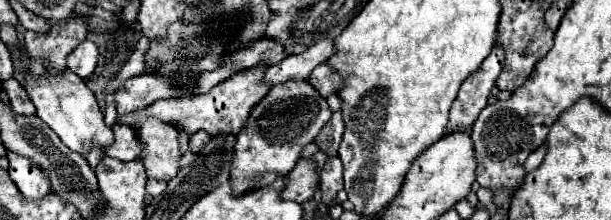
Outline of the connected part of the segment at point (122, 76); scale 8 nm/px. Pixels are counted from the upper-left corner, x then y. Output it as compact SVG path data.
M140 39L136 49L132 51L130 59L116 71L116 75L106 83L106 111L104 111L104 119L106 123L112 127L116 115L116 103L114 103L114 93L118 91L118 87L122 87L130 77L138 77L146 73L146 53L150 49L150 41L148 39Z

